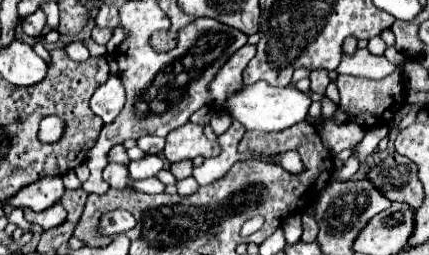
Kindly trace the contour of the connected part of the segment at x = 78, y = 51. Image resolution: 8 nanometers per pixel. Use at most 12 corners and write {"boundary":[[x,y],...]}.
{"boundary":[[78,41],[66,43],[64,51],[74,61],[86,61],[88,49]]}

